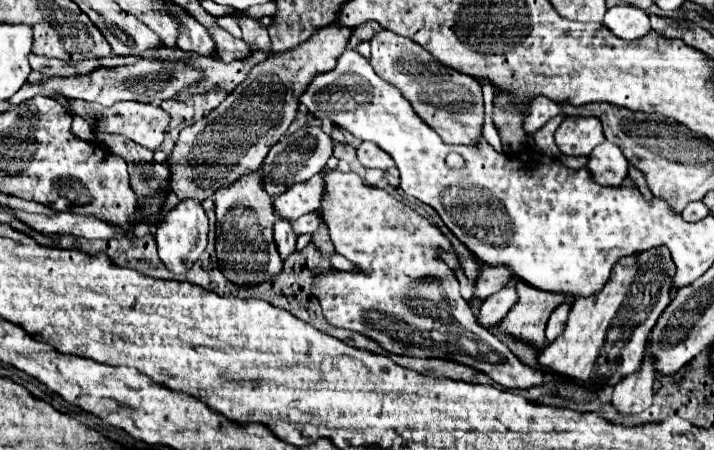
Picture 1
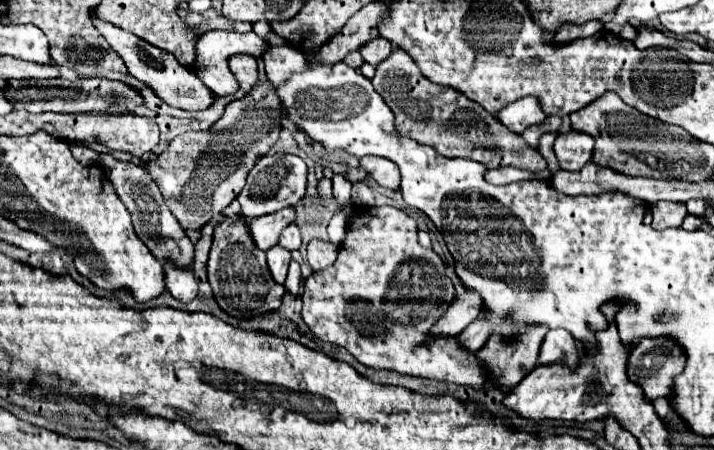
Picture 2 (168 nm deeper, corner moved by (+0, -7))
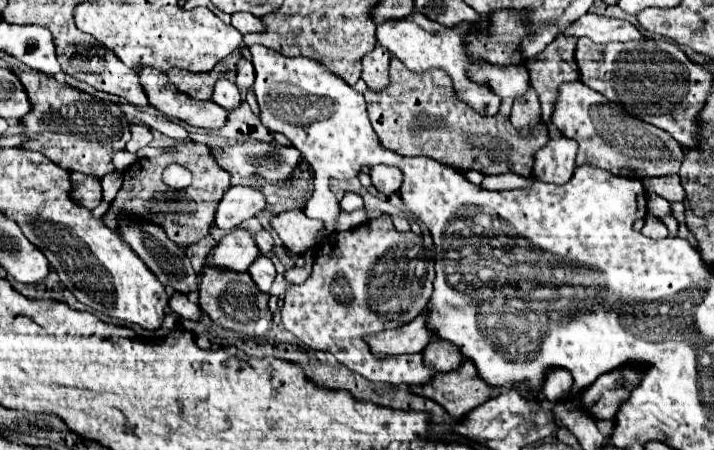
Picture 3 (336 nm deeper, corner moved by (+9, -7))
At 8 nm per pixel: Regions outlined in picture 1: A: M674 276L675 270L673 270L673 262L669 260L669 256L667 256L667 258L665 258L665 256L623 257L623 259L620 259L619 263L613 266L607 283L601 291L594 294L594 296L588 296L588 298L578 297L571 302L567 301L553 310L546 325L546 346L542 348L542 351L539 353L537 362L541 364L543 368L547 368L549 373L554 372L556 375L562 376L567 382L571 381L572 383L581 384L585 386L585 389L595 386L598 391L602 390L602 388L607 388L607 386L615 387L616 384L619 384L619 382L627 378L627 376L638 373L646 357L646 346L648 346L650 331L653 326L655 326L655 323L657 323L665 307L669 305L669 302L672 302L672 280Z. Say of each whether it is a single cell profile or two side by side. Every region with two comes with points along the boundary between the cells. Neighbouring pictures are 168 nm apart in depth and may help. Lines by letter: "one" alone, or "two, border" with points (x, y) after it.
A: two, border (571, 302), (564, 329), (554, 340), (546, 343)

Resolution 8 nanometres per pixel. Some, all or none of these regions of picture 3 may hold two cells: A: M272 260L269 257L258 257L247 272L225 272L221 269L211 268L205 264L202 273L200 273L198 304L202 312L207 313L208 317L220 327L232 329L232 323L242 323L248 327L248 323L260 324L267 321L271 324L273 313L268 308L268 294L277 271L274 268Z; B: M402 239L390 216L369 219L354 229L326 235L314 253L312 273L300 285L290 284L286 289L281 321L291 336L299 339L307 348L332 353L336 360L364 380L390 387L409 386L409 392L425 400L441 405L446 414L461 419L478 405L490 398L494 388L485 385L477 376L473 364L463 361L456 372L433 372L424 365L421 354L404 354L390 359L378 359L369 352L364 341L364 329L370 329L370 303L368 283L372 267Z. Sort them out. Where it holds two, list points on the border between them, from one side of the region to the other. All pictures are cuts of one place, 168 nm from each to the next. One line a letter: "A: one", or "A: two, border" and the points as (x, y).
A: two, border (247, 272), (252, 282), (260, 290), (267, 293)
B: two, border (435, 372), (427, 381), (409, 386)

